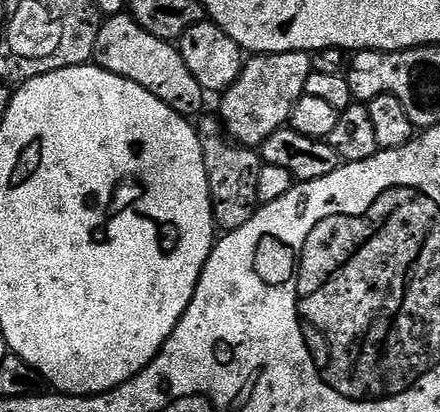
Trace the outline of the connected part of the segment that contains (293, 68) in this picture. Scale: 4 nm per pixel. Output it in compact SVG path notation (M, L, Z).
M292 50L287 53L271 53L250 57L235 84L222 93L221 110L219 114L225 125L226 134L241 146L258 149L266 142L267 137L275 131L284 129L288 125L291 112L301 97L305 96L307 76L312 74L312 58L306 51Z

